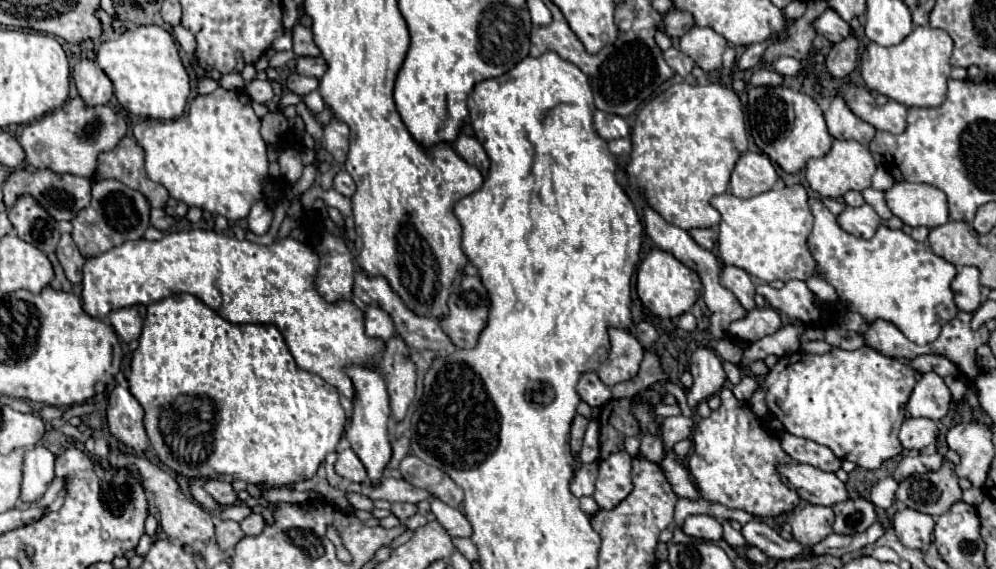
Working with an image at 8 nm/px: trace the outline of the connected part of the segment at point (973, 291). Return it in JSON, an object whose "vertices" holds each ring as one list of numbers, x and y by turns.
{"vertices":[[960,267,954,281,952,281,952,291,954,291,954,301,958,309,962,311,976,311,980,307,980,283,978,283,980,271,976,267]]}

